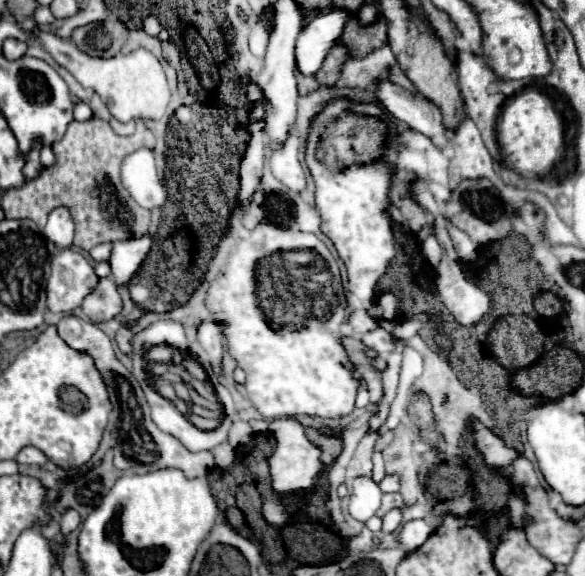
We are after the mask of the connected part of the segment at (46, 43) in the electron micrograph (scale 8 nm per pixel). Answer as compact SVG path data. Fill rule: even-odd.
M34 30L34 34L40 40L40 44L52 54L52 58L60 66L64 66L84 88L92 88L96 94L100 94L110 114L118 118L120 122L138 120L138 118L160 120L164 116L168 108L168 100L170 100L170 88L168 88L164 70L152 52L140 48L130 54L118 54L114 58L94 58L78 50L74 42L62 40L52 32Z

